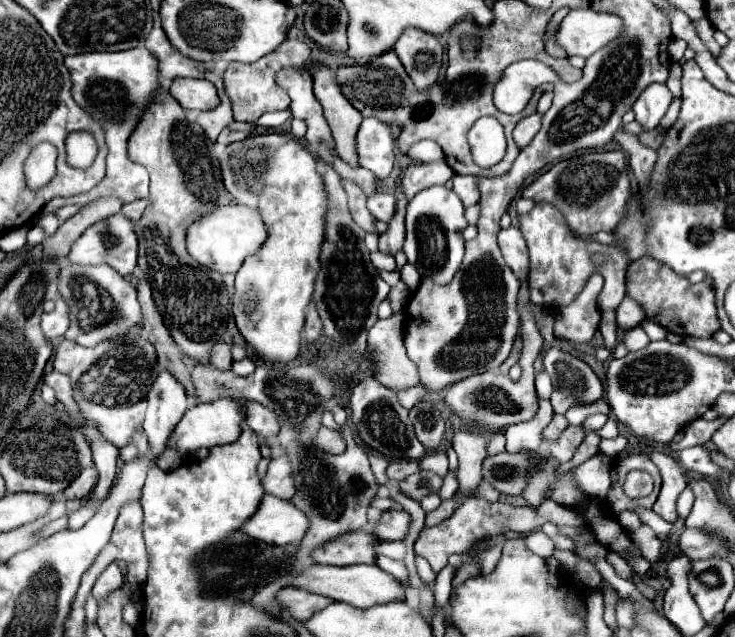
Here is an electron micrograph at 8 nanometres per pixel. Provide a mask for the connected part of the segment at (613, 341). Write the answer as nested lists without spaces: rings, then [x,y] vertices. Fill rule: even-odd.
[[[613,310],[603,311],[599,331],[604,338],[606,348],[610,350],[617,345],[616,330],[616,312]]]

